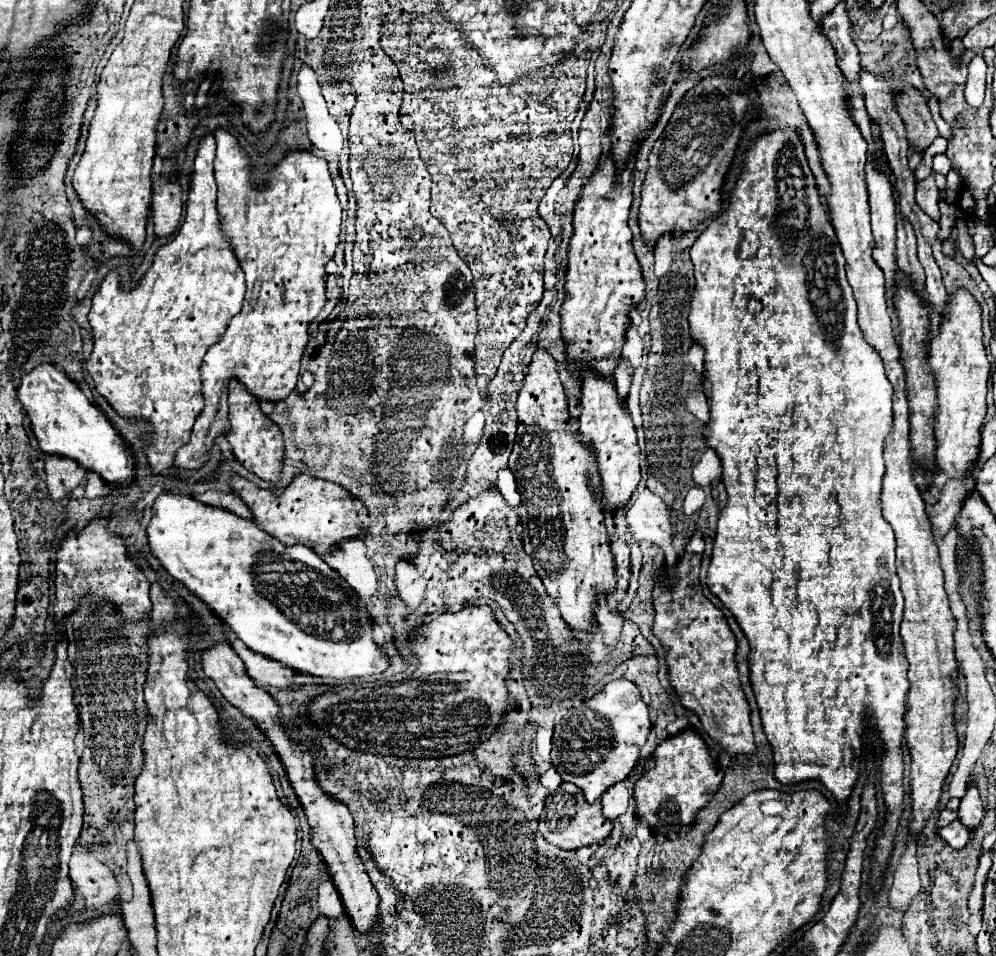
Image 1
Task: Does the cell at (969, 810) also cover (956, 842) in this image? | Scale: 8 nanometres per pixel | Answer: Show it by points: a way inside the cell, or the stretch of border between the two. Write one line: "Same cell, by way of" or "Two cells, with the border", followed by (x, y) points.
Two cells, with the border (958, 819), (969, 831), (972, 832)

